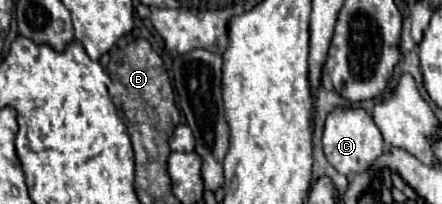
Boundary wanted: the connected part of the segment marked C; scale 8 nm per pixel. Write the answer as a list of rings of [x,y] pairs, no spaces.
[[[336,106],[326,116],[324,124],[324,136],[322,136],[322,148],[326,154],[326,160],[344,176],[350,172],[364,172],[368,166],[386,150],[386,144],[382,140],[382,134],[378,126],[374,124],[372,116],[364,108],[342,108]]]

